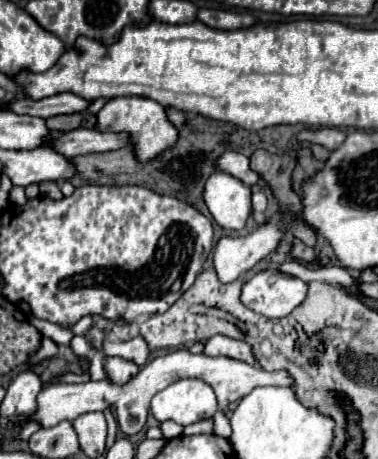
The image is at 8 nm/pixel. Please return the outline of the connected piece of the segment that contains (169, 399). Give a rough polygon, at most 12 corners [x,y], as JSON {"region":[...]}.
{"region":[[182,379],[152,397],[162,421],[190,425],[216,413],[212,387]]}

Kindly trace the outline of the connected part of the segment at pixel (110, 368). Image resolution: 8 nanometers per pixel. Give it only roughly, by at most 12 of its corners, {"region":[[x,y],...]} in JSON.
{"region":[[104,357],[104,371],[122,385],[138,373],[134,361]]}

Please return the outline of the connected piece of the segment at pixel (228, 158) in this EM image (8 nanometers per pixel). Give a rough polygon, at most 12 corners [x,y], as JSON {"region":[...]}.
{"region":[[224,151],[216,161],[226,173],[246,185],[258,183],[258,173],[248,165],[248,157]]}

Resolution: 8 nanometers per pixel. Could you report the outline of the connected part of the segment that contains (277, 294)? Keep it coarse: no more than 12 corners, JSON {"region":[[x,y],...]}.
{"region":[[280,271],[244,283],[240,301],[270,319],[290,315],[308,283]]}

